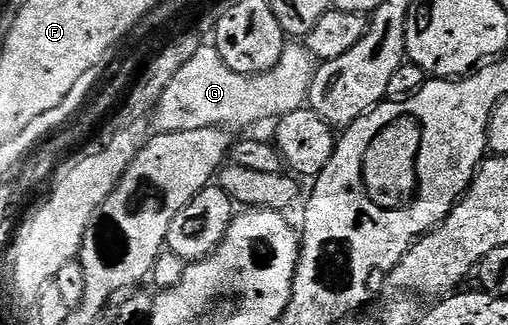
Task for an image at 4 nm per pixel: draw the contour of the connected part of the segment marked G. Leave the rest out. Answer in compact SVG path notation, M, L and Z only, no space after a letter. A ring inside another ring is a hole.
M201 45L177 77L169 81L165 93L161 93L159 104L153 112L156 132L188 131L206 127L251 127L254 123L274 120L280 115L293 113L308 102L311 82L317 70L316 60L311 58L306 46L284 46L281 61L273 69L260 75L233 73L217 53L214 45Z

